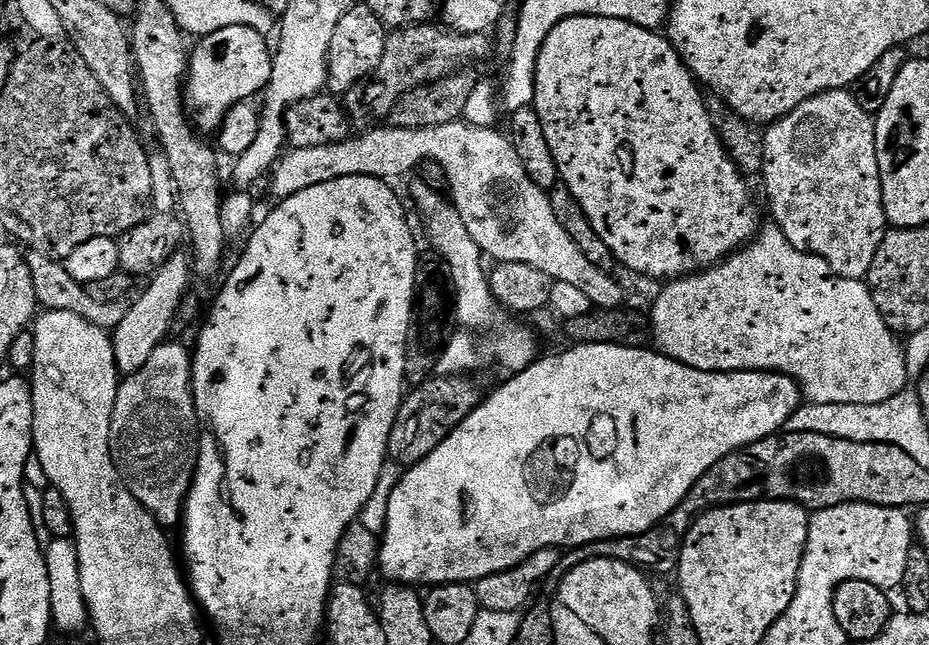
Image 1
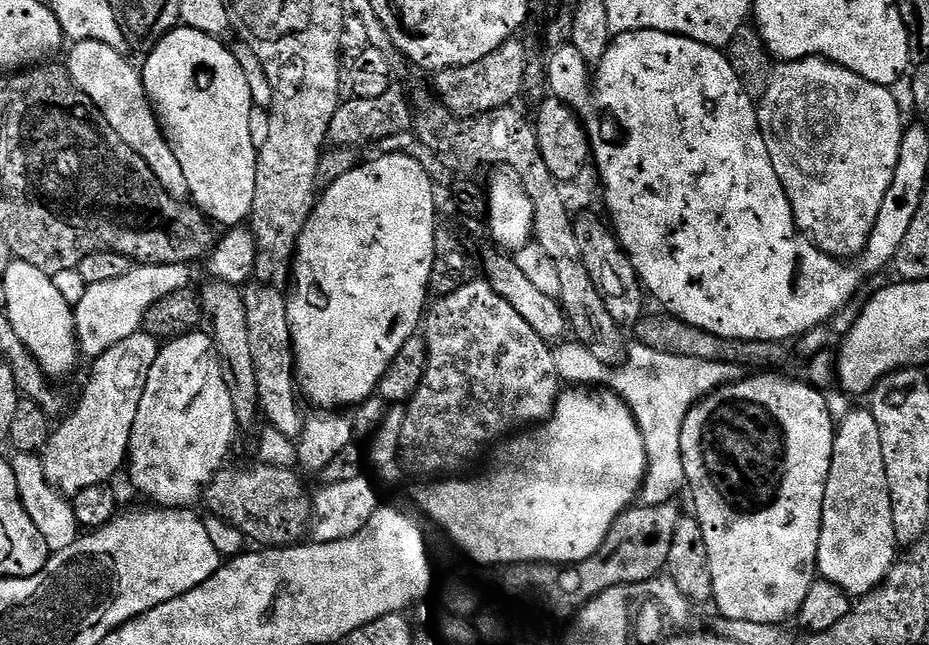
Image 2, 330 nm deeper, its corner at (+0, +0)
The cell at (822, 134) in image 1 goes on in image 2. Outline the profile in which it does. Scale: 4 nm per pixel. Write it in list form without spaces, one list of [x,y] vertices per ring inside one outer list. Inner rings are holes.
[[[823,56],[780,62],[768,78],[766,94],[759,97],[760,133],[766,142],[774,174],[786,190],[796,226],[817,244],[827,256],[856,258],[868,247],[886,190],[898,170],[898,154],[906,121],[900,117],[900,104],[891,87],[866,82],[858,74],[833,64]]]

